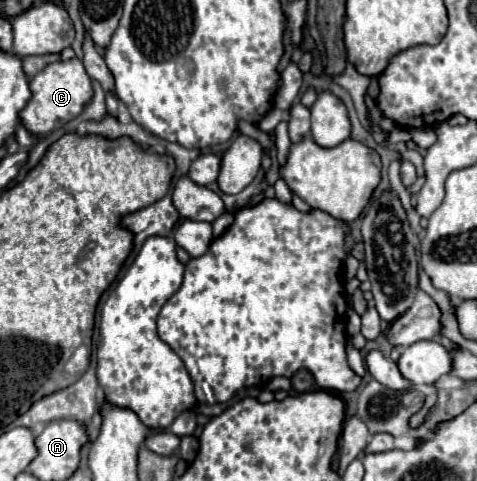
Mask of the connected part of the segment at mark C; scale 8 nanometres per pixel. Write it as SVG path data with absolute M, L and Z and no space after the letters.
M71 58L71 60L59 60L55 64L47 64L47 68L43 68L37 76L31 78L31 92L33 98L29 100L29 104L23 108L21 112L21 122L23 126L37 136L45 136L51 130L55 130L55 126L63 126L69 120L77 118L85 104L91 102L93 98L93 86L91 86L91 78L85 72L85 66L79 58Z

